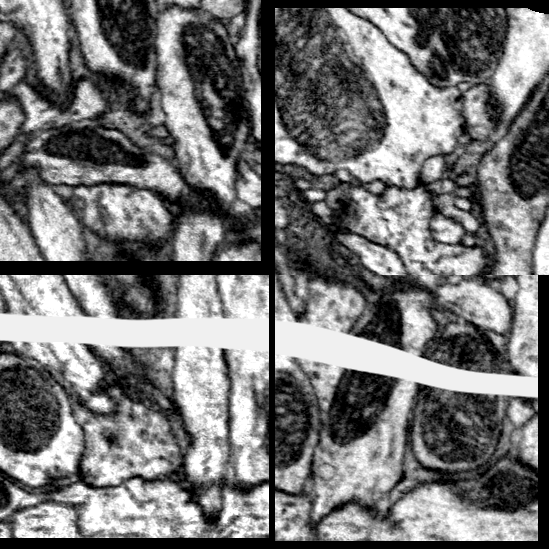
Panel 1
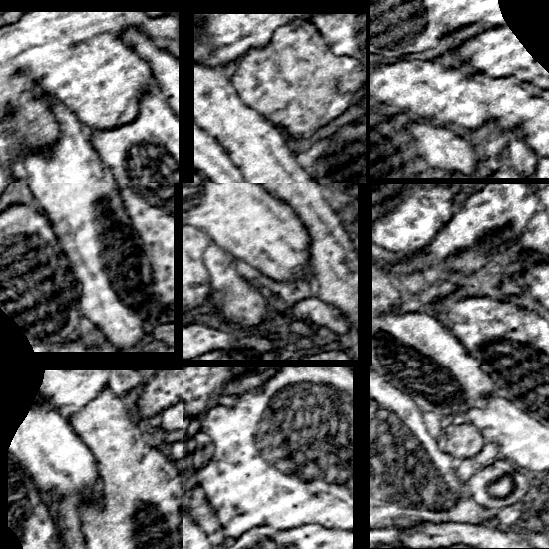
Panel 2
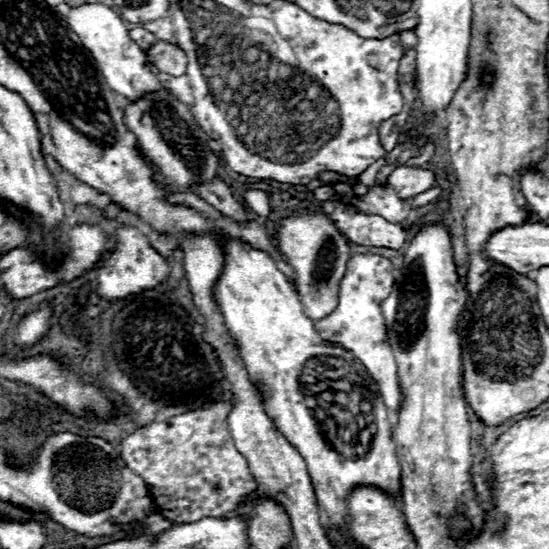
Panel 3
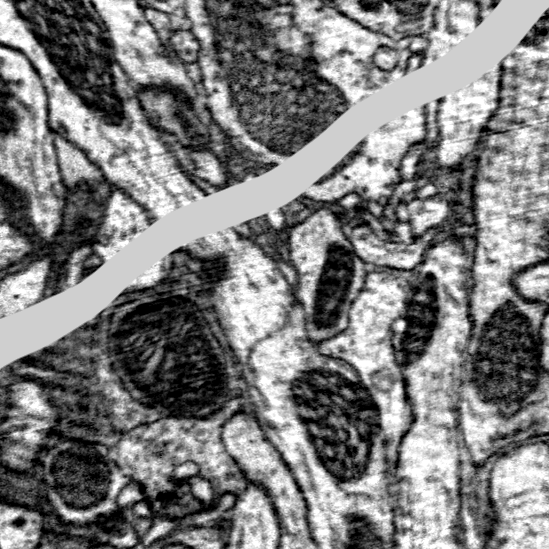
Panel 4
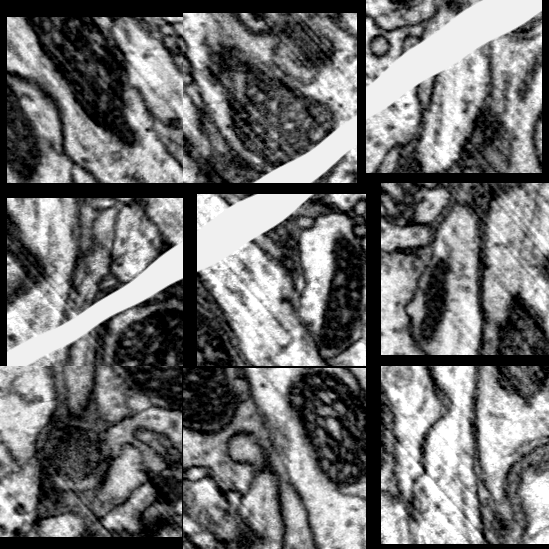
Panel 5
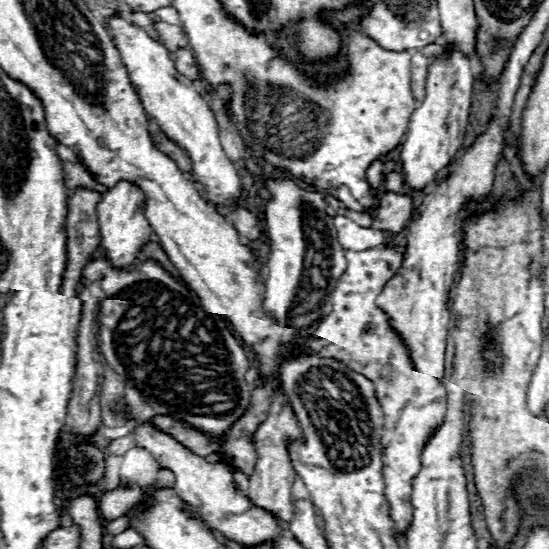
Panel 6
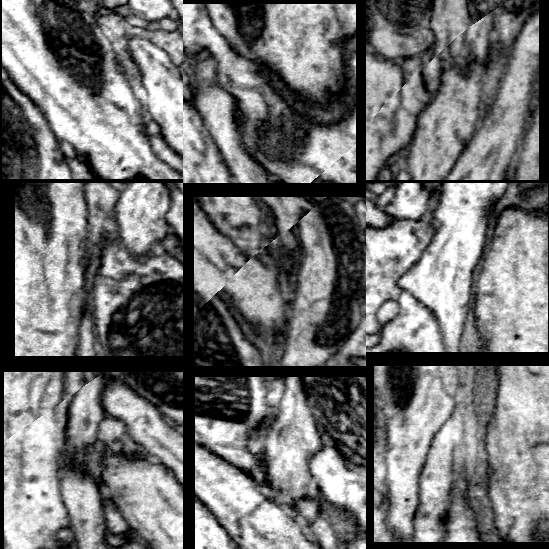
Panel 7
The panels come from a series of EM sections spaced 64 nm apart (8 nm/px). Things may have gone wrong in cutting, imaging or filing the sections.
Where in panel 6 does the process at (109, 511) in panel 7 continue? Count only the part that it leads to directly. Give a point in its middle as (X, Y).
(119, 525)

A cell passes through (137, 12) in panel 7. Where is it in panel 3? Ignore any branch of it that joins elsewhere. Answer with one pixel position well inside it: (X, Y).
(157, 6)

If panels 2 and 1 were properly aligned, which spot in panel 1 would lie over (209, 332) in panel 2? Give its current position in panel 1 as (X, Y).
(360, 252)

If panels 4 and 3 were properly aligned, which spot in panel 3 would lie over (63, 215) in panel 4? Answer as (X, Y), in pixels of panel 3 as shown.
(66, 243)

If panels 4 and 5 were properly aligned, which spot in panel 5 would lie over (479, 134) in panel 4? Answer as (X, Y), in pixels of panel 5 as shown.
(468, 120)

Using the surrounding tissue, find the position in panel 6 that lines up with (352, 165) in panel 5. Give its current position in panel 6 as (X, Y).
(345, 140)

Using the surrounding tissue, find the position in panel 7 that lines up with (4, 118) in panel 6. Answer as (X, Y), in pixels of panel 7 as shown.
(8, 124)

